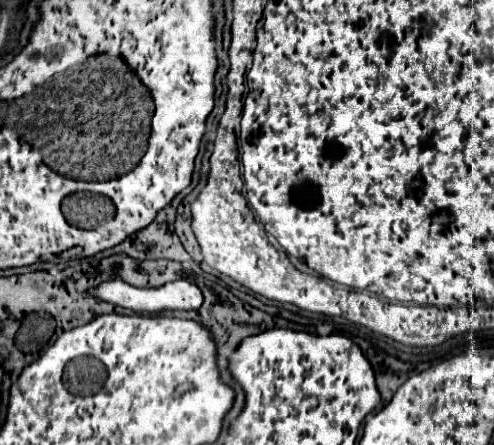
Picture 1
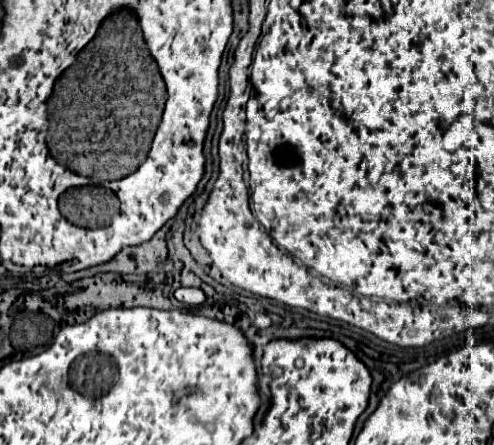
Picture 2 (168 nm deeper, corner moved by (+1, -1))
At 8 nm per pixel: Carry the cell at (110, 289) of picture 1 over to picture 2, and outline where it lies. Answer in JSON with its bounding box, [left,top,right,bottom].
[175,287,205,307]

